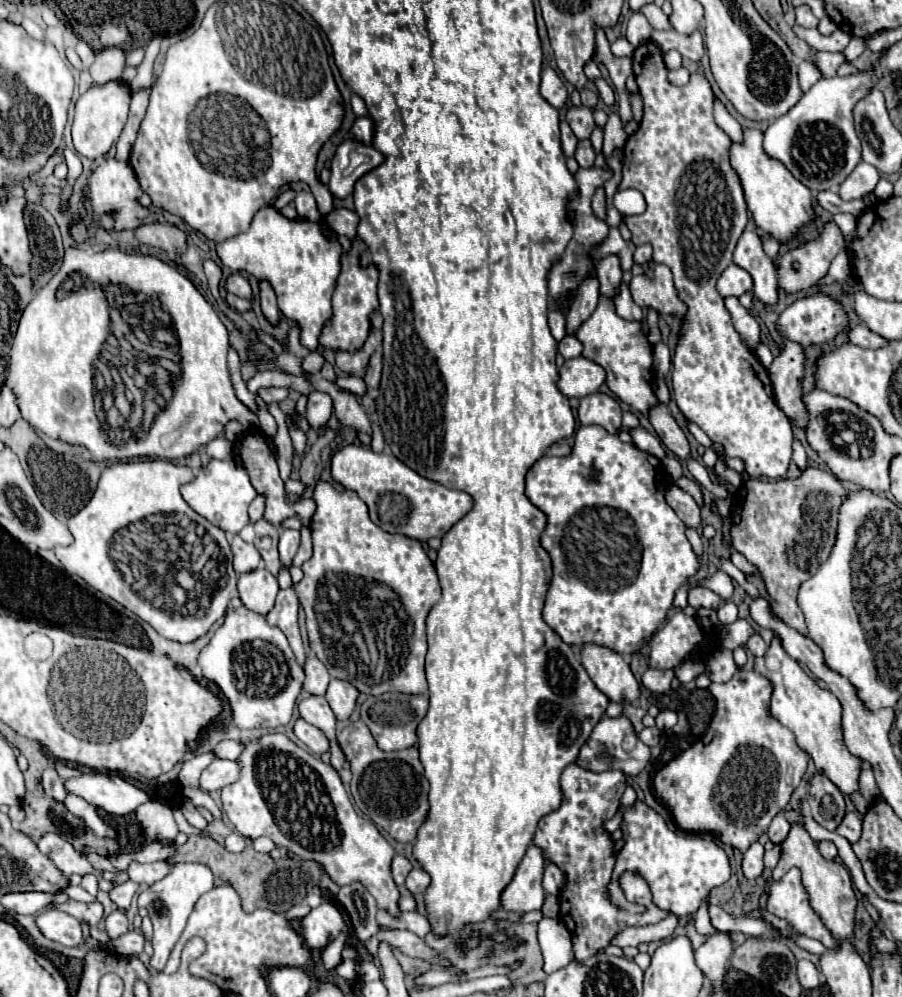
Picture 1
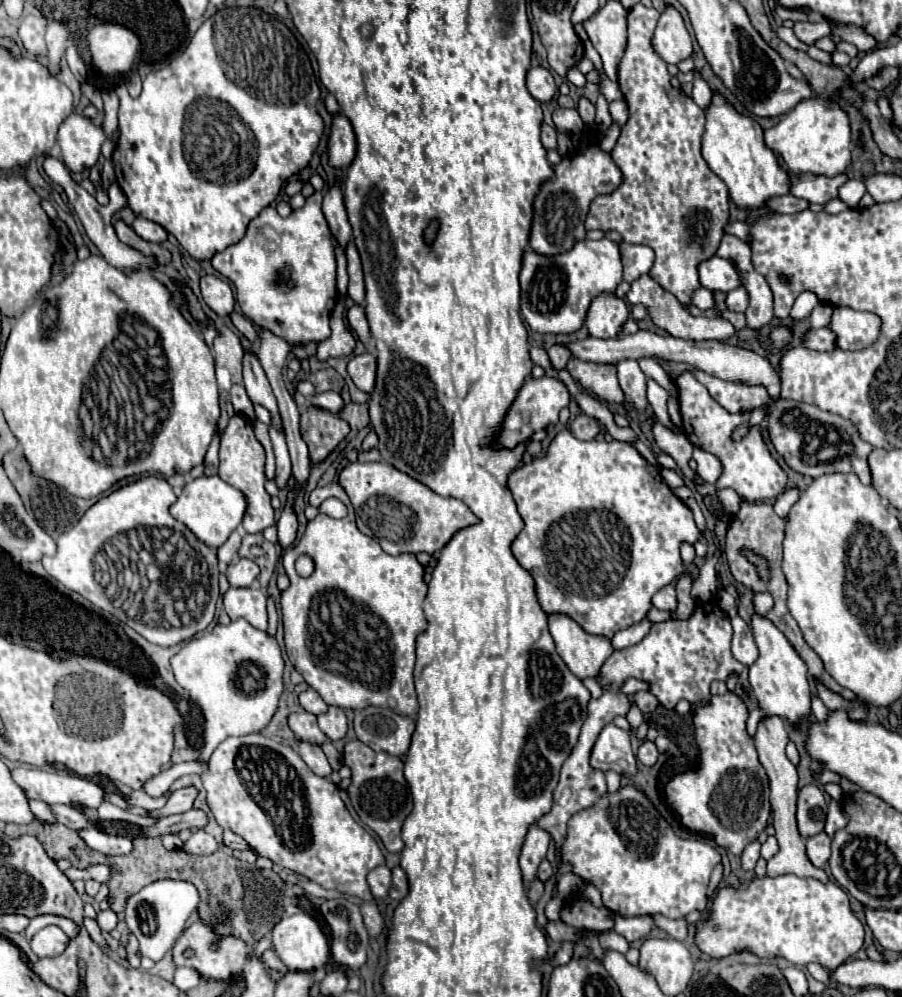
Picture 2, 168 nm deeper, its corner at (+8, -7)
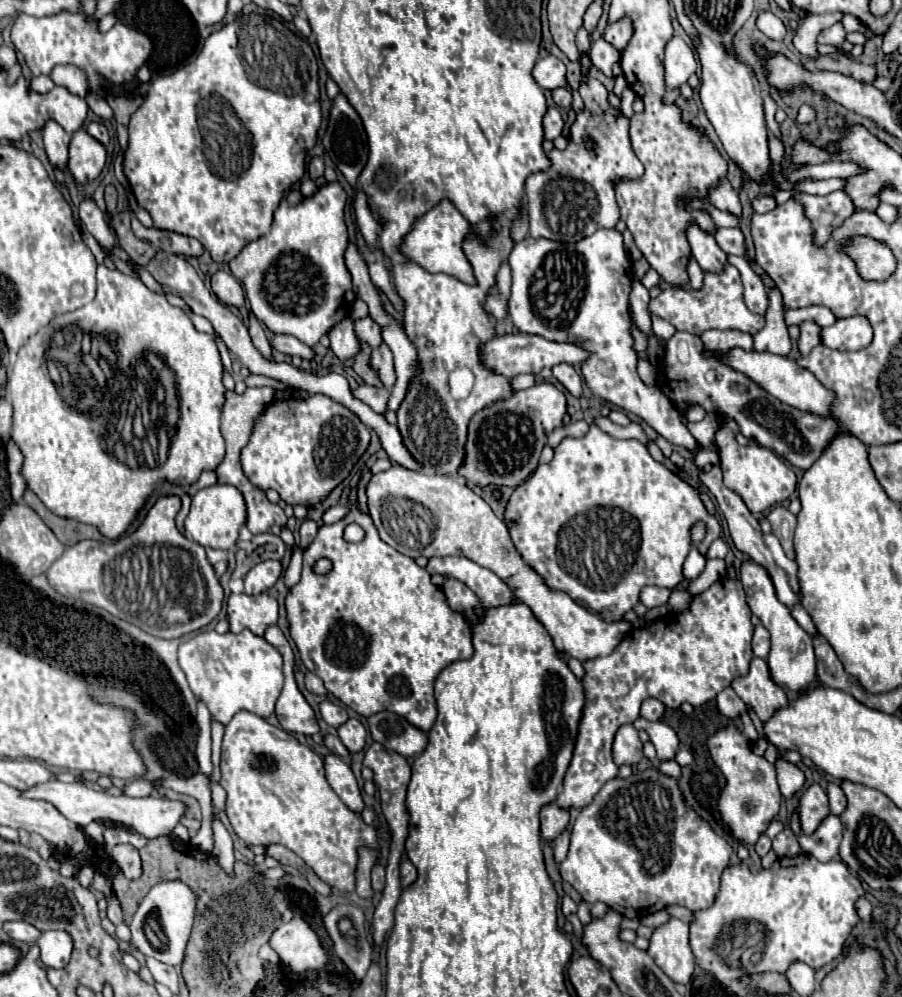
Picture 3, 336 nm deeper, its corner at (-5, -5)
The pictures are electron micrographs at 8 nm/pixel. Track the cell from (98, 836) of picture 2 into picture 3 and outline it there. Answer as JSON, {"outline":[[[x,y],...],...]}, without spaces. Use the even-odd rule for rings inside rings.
{"outline":[[[118,844],[110,850],[112,856],[112,864],[116,864],[116,868],[120,868],[120,872],[128,878],[128,880],[136,880],[142,876],[142,862],[140,862],[140,854],[134,846],[130,844]]]}

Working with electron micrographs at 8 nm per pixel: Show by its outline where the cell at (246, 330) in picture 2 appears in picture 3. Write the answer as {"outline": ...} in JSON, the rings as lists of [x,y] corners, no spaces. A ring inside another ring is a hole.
{"outline":[[[278,334],[274,336],[272,340],[272,346],[282,352],[282,354],[288,354],[288,356],[300,356],[304,360],[314,360],[314,350],[310,346],[306,346],[304,342],[300,342],[298,338],[294,336],[286,336],[286,334]]]}

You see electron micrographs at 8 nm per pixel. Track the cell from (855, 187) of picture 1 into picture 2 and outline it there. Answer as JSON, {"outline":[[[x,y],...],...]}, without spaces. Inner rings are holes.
{"outline":[[[811,174],[801,176],[801,178],[793,178],[793,186],[791,186],[791,194],[797,198],[805,198],[813,204],[827,204],[831,200],[839,198],[839,188],[849,180],[849,176],[841,174],[835,178],[815,178]]]}

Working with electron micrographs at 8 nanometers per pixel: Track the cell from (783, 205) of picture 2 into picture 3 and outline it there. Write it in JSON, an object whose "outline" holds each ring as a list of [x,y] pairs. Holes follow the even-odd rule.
{"outline":[[[764,196],[764,198],[752,200],[752,210],[754,210],[756,214],[766,214],[766,212],[770,212],[770,210],[774,210],[774,208],[776,208],[776,202],[774,202],[772,196]]]}

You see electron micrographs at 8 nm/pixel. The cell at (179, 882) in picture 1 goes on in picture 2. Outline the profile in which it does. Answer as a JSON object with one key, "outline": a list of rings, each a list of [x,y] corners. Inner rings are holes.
{"outline":[[[155,880],[133,894],[125,906],[125,922],[129,930],[137,936],[141,944],[141,954],[151,958],[153,962],[161,960],[171,950],[177,936],[183,932],[185,922],[197,908],[197,904],[199,892],[187,880]]]}

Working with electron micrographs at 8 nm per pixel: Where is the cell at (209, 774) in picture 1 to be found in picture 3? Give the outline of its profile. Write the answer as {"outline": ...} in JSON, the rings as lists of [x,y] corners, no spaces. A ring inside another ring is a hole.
{"outline":[[[44,782],[44,784],[36,784],[36,788],[26,788],[20,790],[22,796],[28,796],[32,800],[46,800],[50,804],[54,804],[68,820],[76,822],[78,826],[86,826],[94,820],[110,820],[110,822],[120,822],[130,826],[134,832],[138,832],[140,836],[152,840],[152,838],[160,838],[160,836],[170,836],[174,826],[178,824],[178,820],[184,814],[184,804],[174,802],[174,800],[162,800],[162,798],[154,798],[154,796],[146,796],[146,798],[128,798],[128,796],[110,796],[104,794],[100,790],[92,790],[86,788],[82,784],[66,784],[66,782]]]}

